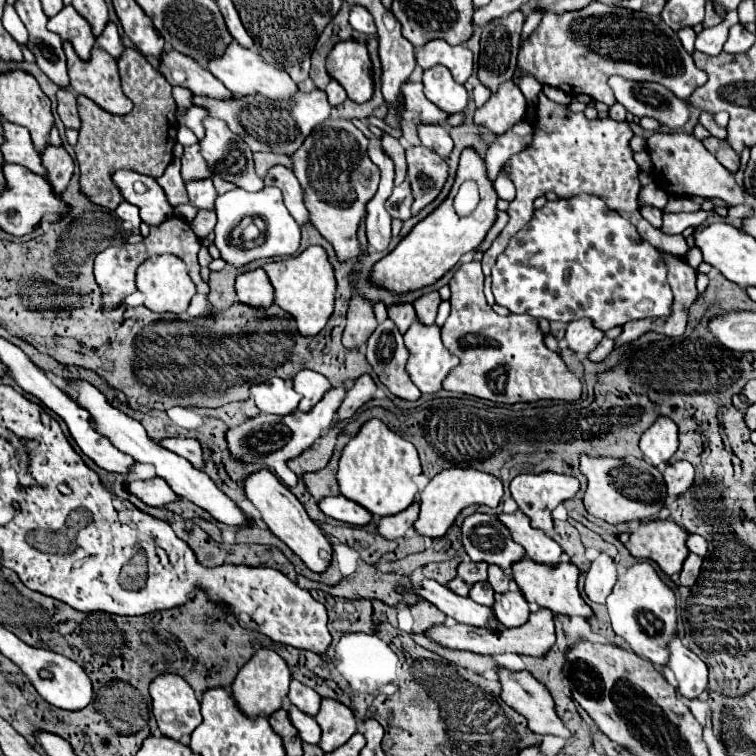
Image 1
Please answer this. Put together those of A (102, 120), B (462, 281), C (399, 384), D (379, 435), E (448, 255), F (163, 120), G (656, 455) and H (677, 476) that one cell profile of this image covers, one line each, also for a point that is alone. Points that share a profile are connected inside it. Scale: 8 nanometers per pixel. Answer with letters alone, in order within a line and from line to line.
A F
B
C
D
E
G
H

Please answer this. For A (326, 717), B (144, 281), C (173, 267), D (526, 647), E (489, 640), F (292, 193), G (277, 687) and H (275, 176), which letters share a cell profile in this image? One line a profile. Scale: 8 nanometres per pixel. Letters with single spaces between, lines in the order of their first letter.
A
B C
D E
F H
G

